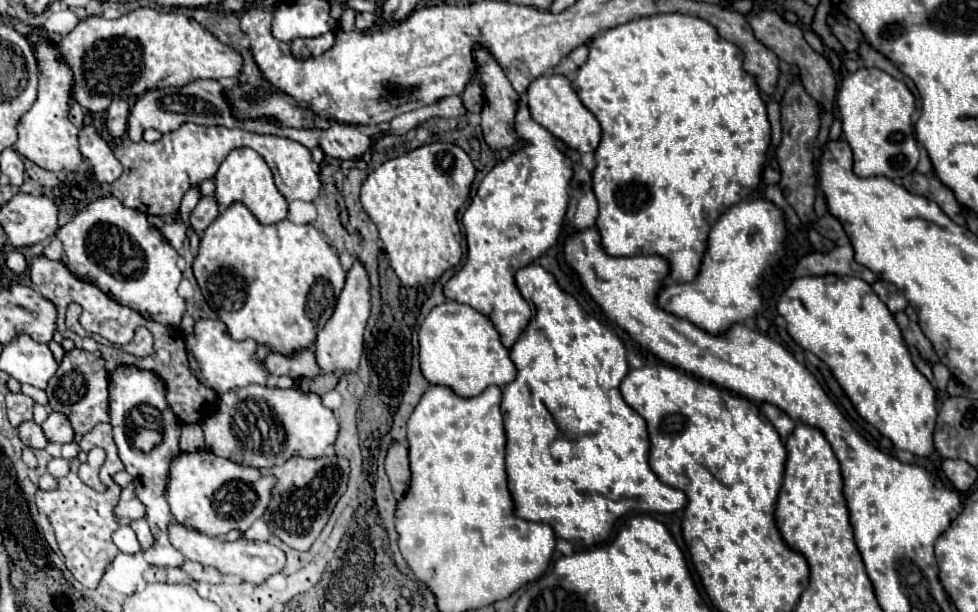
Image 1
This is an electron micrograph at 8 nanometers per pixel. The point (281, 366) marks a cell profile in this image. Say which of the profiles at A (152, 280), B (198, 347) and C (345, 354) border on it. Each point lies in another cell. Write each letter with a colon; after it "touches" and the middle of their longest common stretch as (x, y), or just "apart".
A: apart
B: touches (265, 369)
C: touches (315, 359)

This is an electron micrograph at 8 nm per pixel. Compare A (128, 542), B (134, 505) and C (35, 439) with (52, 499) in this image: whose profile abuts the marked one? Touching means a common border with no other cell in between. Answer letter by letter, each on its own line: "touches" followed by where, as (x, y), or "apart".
A: touches (113, 540)
B: touches (115, 506)
C: apart

